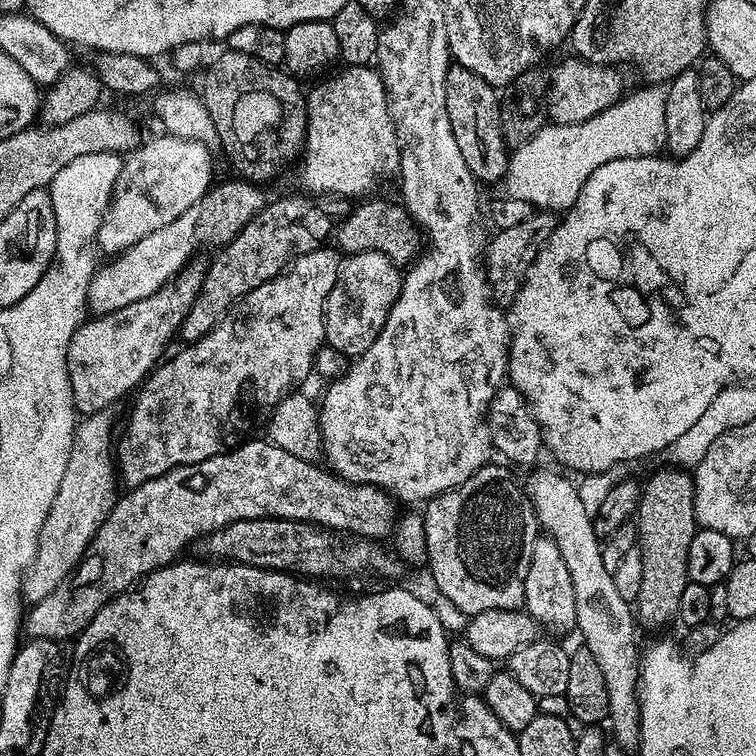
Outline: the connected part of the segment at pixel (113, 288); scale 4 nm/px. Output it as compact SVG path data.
M233 178L225 184L217 183L190 206L174 222L147 234L142 240L113 257L106 266L101 265L92 276L87 287L89 311L96 316L104 316L124 309L158 292L175 277L194 257L196 250L216 244L230 243L266 205L265 190L245 179Z

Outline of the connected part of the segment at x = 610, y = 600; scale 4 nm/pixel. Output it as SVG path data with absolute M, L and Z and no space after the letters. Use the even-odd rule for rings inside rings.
M555 471L553 476L540 476L540 484L536 484L536 488L531 488L527 495L534 501L536 519L543 535L549 536L558 546L558 550L562 550L562 559L566 562L566 570L570 570L574 588L580 588L580 616L576 619L576 628L581 638L584 639L581 640L583 647L588 648L590 654L594 654L598 667L602 669L602 678L606 681L606 690L610 694L608 714L610 725L612 724L611 739L625 750L635 749L640 743L640 708L637 696L640 670L638 645L636 646L638 624L634 619L633 609L618 594L613 573L608 572L605 563L602 562L602 540L596 535L589 510L580 500L577 485L571 484L564 474Z

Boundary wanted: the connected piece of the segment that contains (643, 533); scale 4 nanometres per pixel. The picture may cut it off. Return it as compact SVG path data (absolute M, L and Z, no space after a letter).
M679 466L663 467L648 481L643 481L640 504L634 517L642 554L642 580L634 612L639 623L648 628L660 628L676 620L682 590L686 590L690 582L686 554L690 554L690 542L698 530L695 479Z

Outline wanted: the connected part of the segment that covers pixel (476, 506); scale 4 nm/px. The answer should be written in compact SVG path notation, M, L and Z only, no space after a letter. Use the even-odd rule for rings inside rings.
M489 462L483 468L479 468L466 482L462 482L457 488L451 488L448 492L443 492L441 496L434 496L427 501L423 509L424 530L426 532L426 550L428 551L427 571L432 571L432 580L436 583L436 588L457 608L460 612L475 614L486 610L502 610L508 612L512 608L520 608L524 603L524 569L516 565L516 556L520 556L520 491L521 485L516 485L514 481L507 480L504 472L495 462Z

